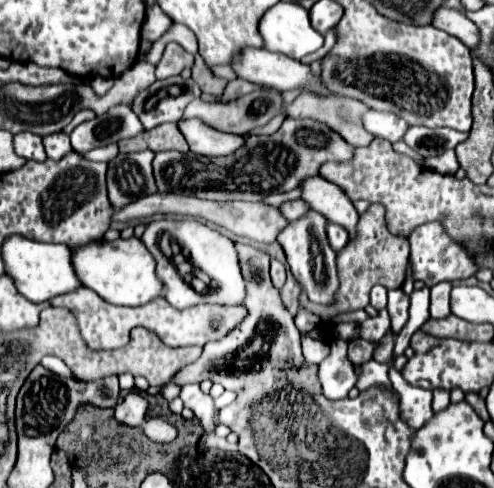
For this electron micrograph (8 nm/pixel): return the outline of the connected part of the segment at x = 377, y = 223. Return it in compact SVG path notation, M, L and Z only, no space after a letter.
M372 204L358 222L356 228L356 238L348 242L344 250L336 254L336 264L338 264L338 278L340 278L340 290L336 292L336 302L328 306L316 306L314 302L308 302L308 296L300 292L300 308L316 314L320 318L320 326L324 334L332 334L334 330L334 318L344 312L354 312L362 310L368 306L368 294L374 284L383 284L387 289L400 288L404 280L404 270L408 264L410 256L410 246L406 238L394 236L388 232L386 222L384 222L384 210L380 204Z

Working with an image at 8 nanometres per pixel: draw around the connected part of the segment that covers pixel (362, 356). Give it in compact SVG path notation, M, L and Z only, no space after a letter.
M354 340L350 342L350 348L348 348L348 358L358 366L366 360L372 358L372 352L374 352L376 344L374 342L366 342L366 340Z

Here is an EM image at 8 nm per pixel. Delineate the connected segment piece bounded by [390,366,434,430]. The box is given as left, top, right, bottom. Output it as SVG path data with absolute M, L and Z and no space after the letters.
M394 366L390 368L390 380L392 380L394 390L400 394L400 418L404 418L404 422L412 430L422 428L428 422L428 418L434 416L432 406L430 406L432 392L410 386Z

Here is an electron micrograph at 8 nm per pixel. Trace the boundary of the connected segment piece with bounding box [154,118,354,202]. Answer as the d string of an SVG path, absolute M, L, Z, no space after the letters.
M286 118L276 134L248 136L240 150L224 158L206 158L192 152L158 152L154 158L154 176L160 192L176 192L220 202L258 202L268 194L298 188L308 176L318 174L320 164L328 160L348 160L352 158L352 152L354 146L350 146L328 126L314 120Z

